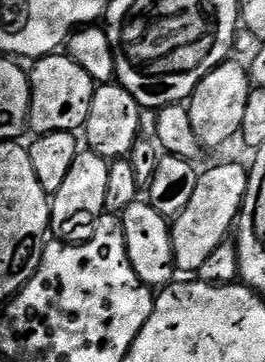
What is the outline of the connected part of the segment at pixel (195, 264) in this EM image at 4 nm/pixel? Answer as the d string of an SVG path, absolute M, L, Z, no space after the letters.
M236 162L232 164L220 164L199 173L198 184L195 185L194 193L186 208L182 210L172 222L172 243L174 244L174 258L177 271L181 273L199 273L203 261L207 259L218 248L222 242L227 241L229 234L233 231L234 225L239 219L241 205L245 200L246 188L248 187L247 167Z

